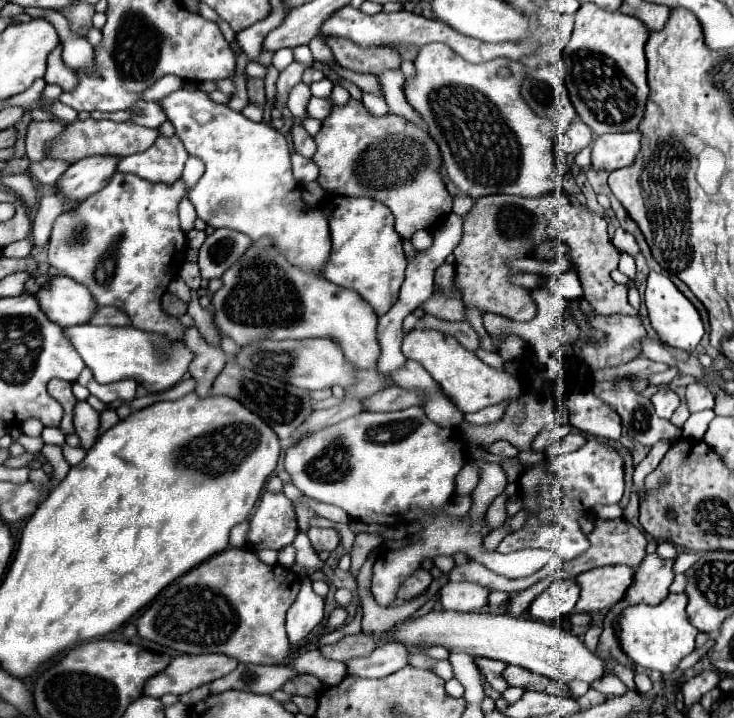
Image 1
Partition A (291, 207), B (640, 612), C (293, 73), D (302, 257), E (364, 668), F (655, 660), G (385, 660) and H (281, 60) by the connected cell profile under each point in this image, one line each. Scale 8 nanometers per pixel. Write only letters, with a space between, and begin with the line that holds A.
A D
B F
C
E G
H

